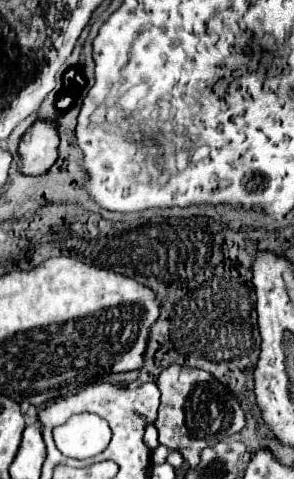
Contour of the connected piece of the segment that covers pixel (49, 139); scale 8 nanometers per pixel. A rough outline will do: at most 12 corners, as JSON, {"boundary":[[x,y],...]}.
{"boundary":[[34,122],[18,144],[18,172],[42,176],[56,162],[56,128]]}

